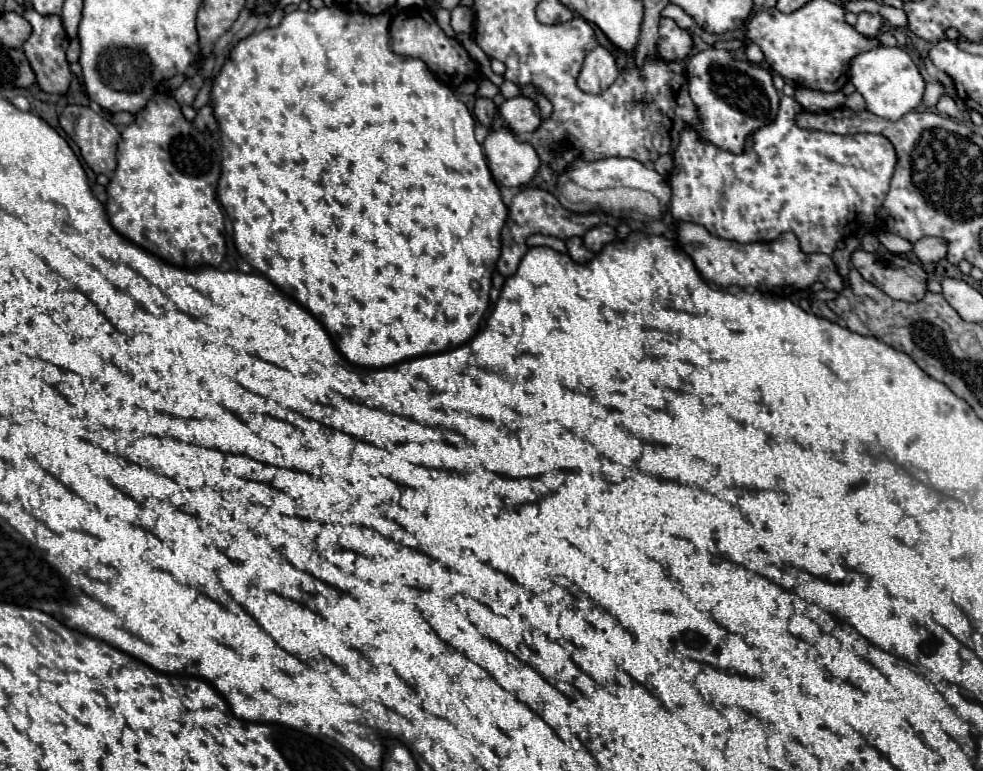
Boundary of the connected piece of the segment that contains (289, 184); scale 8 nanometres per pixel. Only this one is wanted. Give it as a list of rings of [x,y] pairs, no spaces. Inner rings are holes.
[[[330,6],[330,8],[320,8],[314,12],[302,12],[302,10],[294,10],[290,14],[286,14],[282,18],[282,22],[276,28],[264,28],[258,34],[252,34],[244,40],[240,40],[232,54],[230,60],[226,62],[226,68],[218,74],[218,78],[214,80],[214,88],[212,88],[212,108],[214,114],[220,122],[220,130],[222,130],[222,176],[218,182],[218,190],[216,190],[216,198],[220,202],[220,206],[224,208],[224,212],[228,214],[228,218],[232,220],[234,226],[234,242],[236,248],[240,252],[240,256],[258,272],[262,272],[264,276],[274,285],[277,286],[284,294],[288,294],[299,305],[308,308],[314,318],[326,328],[326,333],[330,334],[332,342],[336,344],[336,348],[340,350],[341,355],[353,366],[362,366],[365,369],[374,370],[374,368],[387,369],[397,365],[396,362],[408,360],[408,358],[416,359],[416,356],[424,356],[424,354],[436,355],[436,352],[445,352],[454,349],[457,346],[462,346],[478,332],[480,322],[484,318],[484,312],[488,310],[490,304],[490,288],[492,288],[492,272],[496,270],[496,262],[500,258],[500,232],[506,224],[508,217],[508,208],[502,202],[502,194],[500,194],[500,186],[498,182],[492,178],[486,156],[482,146],[478,144],[476,136],[474,136],[474,118],[468,112],[468,108],[460,102],[456,93],[452,88],[444,86],[437,76],[428,70],[428,66],[420,60],[420,58],[406,58],[406,56],[396,56],[390,48],[388,48],[388,26],[390,26],[390,14],[380,14],[380,16],[370,16],[370,14],[362,14],[362,12],[344,12],[338,6]]]

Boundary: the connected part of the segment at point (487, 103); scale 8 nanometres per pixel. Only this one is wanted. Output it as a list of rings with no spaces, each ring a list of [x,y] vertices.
[[[476,98],[474,114],[476,114],[476,118],[478,118],[484,126],[490,128],[492,118],[494,118],[494,114],[496,114],[496,104],[494,104],[494,100],[490,100],[490,98]]]

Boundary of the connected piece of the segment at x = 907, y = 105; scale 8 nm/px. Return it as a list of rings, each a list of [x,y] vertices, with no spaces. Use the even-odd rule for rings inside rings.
[[[876,46],[860,52],[850,60],[850,82],[864,96],[866,108],[886,120],[898,120],[922,102],[924,78],[920,76],[914,60],[902,48]]]

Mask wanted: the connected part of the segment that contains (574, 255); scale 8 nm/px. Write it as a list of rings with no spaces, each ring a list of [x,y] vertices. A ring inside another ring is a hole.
[[[568,238],[568,240],[566,240],[566,246],[568,246],[568,254],[570,254],[570,258],[572,258],[574,262],[586,264],[586,262],[590,262],[592,256],[594,256],[590,250],[586,250],[582,238]]]

